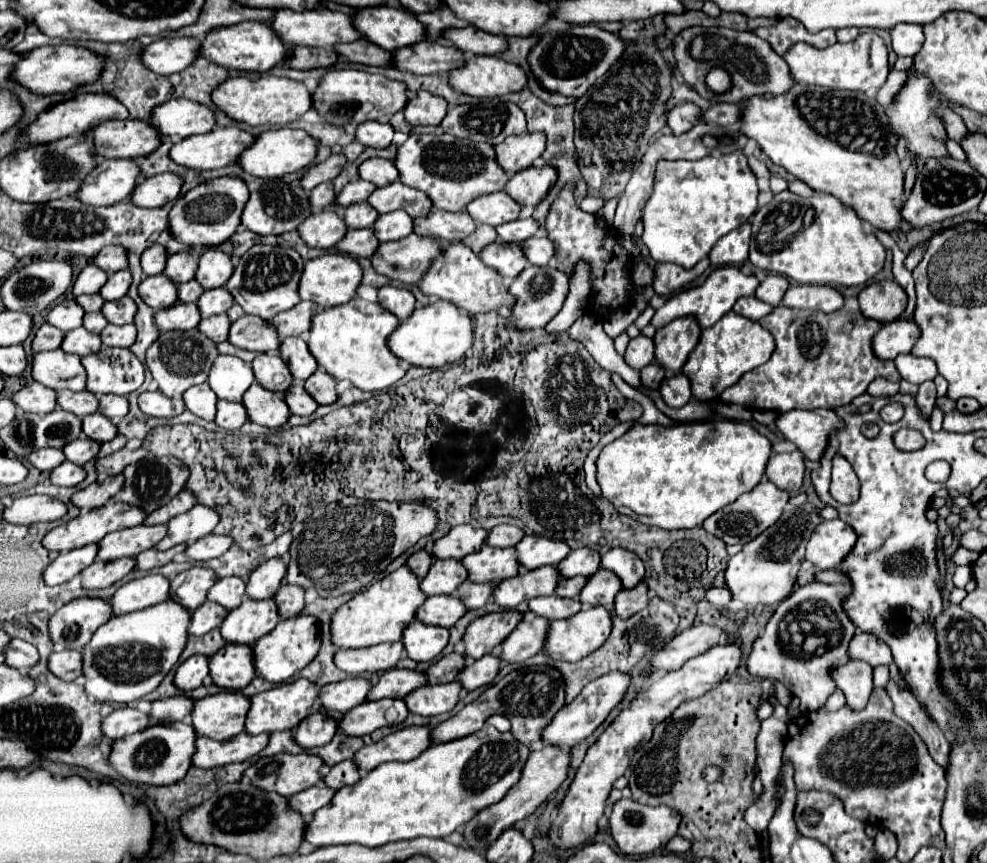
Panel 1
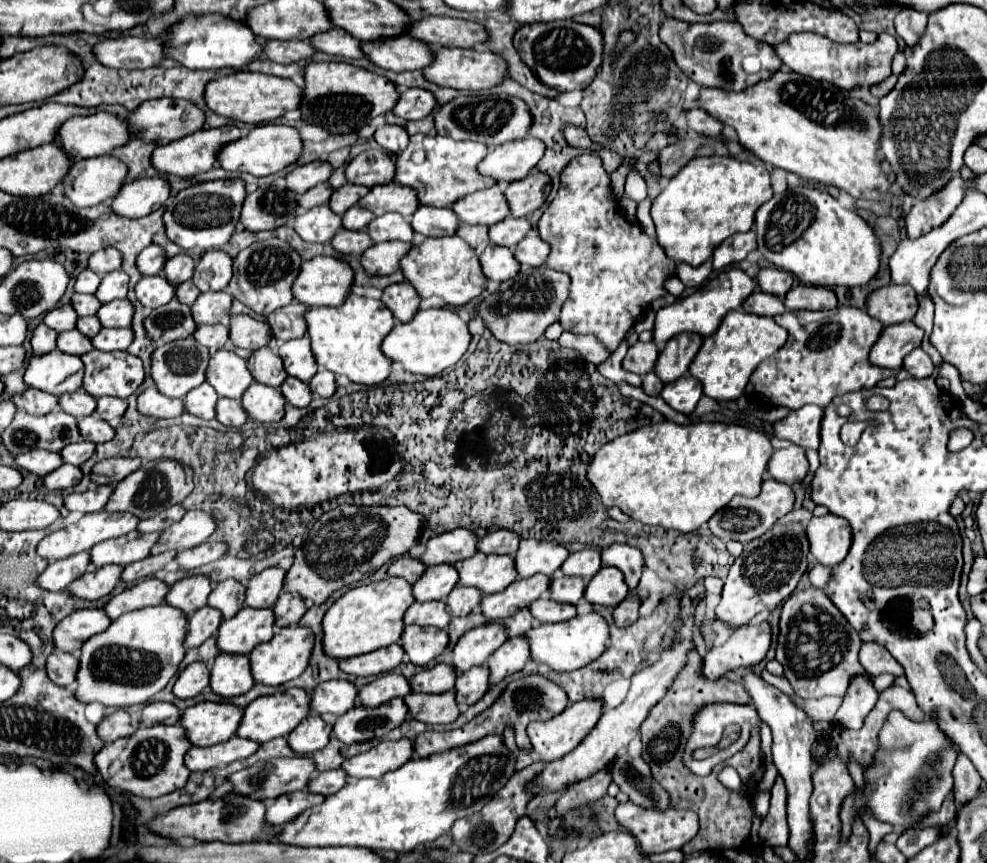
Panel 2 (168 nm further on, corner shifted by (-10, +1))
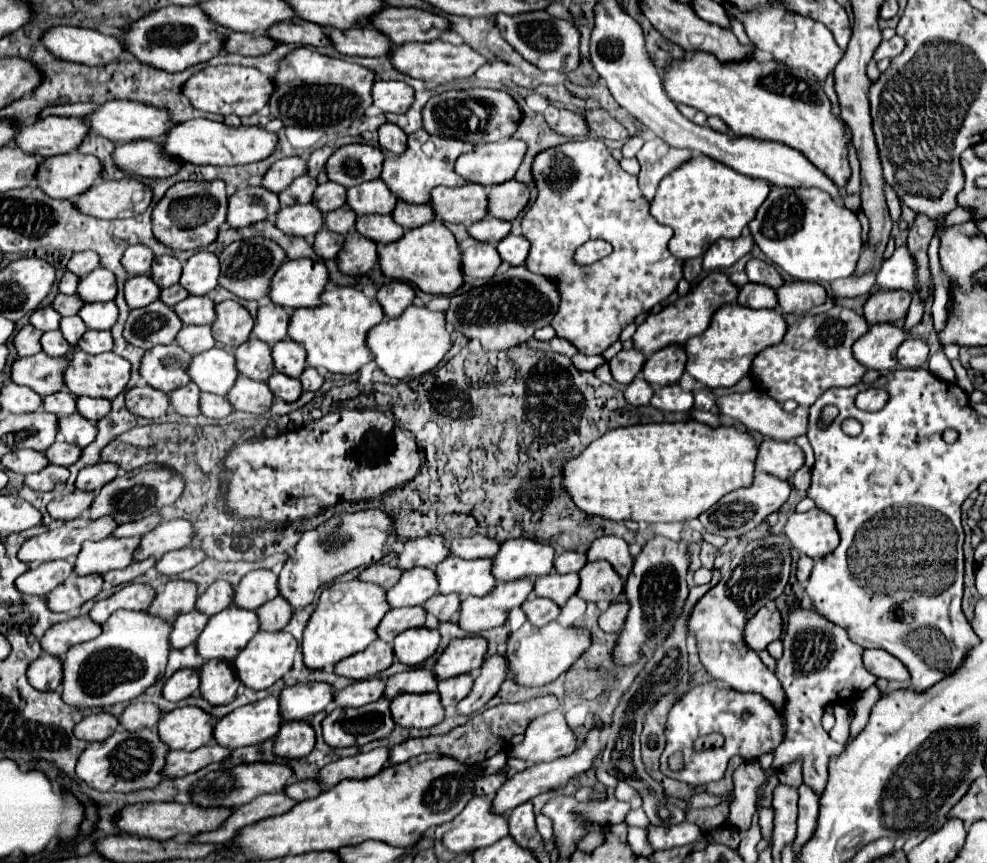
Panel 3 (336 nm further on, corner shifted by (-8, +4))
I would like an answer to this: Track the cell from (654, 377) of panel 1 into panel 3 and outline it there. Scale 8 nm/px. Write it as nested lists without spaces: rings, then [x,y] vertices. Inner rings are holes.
[[[638,376],[638,378],[636,378],[632,384],[628,384],[628,388],[624,390],[624,396],[626,396],[628,404],[632,404],[632,406],[646,406],[646,404],[650,404],[652,394],[654,394],[652,386],[646,384],[646,380],[644,380],[642,376]]]

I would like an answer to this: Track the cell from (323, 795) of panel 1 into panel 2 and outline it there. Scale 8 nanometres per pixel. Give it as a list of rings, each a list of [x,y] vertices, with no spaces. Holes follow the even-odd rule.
[[[294,791],[288,795],[280,795],[266,803],[266,823],[276,829],[276,827],[292,821],[302,811],[306,811],[314,805],[320,805],[322,801],[324,801],[322,795],[312,795],[308,791]]]

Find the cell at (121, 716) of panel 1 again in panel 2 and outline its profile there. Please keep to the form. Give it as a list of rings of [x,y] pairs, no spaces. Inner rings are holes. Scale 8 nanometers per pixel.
[[[118,709],[118,711],[106,715],[98,723],[96,733],[104,743],[112,743],[116,739],[132,735],[138,729],[138,725],[140,725],[140,721],[136,717],[132,717],[126,709]]]

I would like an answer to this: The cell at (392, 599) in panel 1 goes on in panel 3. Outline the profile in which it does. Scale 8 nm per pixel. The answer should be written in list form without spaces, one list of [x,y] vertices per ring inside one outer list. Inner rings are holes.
[[[352,580],[352,582],[336,582],[328,586],[318,606],[314,608],[308,626],[304,630],[304,664],[314,670],[322,670],[328,664],[336,664],[372,644],[378,638],[378,624],[390,610],[390,604],[386,600],[386,590],[372,582]]]

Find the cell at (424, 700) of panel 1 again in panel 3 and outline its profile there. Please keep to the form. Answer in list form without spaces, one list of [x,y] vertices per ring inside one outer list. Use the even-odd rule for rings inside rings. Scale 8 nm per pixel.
[[[438,692],[402,694],[392,700],[394,722],[404,728],[428,728],[444,720],[444,708]]]

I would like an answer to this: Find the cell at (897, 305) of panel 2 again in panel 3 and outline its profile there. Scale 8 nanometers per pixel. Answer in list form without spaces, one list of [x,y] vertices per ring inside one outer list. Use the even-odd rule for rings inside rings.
[[[880,290],[866,300],[864,318],[868,320],[868,324],[876,322],[898,324],[906,318],[910,300],[912,296],[906,290]]]

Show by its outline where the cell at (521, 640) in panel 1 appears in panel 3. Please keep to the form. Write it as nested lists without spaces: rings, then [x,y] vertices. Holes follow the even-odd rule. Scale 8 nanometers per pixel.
[[[494,654],[488,656],[482,664],[482,668],[478,670],[478,676],[474,680],[472,692],[466,696],[466,700],[462,700],[462,704],[456,706],[460,716],[470,718],[472,714],[476,714],[480,708],[486,706],[486,702],[490,698],[496,696],[496,692],[500,690],[500,684],[504,682],[508,672],[508,660],[504,654]]]

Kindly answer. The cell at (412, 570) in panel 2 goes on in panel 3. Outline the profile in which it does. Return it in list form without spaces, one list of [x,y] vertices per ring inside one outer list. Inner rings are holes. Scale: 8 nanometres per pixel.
[[[372,564],[358,578],[360,580],[366,580],[366,582],[376,582],[382,588],[390,590],[400,580],[402,572],[404,570],[398,568],[398,566],[394,566],[394,564]]]

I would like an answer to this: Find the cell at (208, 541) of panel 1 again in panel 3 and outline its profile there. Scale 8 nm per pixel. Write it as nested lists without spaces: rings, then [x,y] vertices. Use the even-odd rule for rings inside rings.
[[[182,548],[182,550],[174,550],[170,554],[164,554],[158,564],[156,564],[156,570],[160,574],[166,574],[166,576],[176,576],[184,570],[190,570],[194,568],[196,564],[200,564],[202,560],[206,558],[206,554],[200,550],[200,548]]]

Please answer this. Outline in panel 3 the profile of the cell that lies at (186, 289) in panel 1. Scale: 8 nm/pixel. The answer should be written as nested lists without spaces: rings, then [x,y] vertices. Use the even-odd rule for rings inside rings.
[[[174,284],[174,286],[168,286],[168,288],[162,290],[160,300],[162,300],[164,304],[168,304],[168,306],[176,306],[178,302],[186,300],[188,296],[190,296],[190,294],[188,294],[180,284]]]

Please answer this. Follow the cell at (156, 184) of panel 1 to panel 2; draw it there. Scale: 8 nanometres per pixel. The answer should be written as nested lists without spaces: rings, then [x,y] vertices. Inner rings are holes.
[[[162,177],[126,181],[116,193],[110,207],[116,215],[128,219],[140,219],[156,211],[170,197],[170,185]]]

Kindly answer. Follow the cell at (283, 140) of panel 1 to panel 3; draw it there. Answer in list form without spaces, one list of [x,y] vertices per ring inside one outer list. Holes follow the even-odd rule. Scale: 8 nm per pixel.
[[[196,118],[184,124],[176,124],[168,132],[164,150],[174,158],[198,166],[244,166],[244,164],[266,160],[276,150],[276,146],[278,146],[278,134],[268,132],[264,126],[230,128],[222,122]]]

